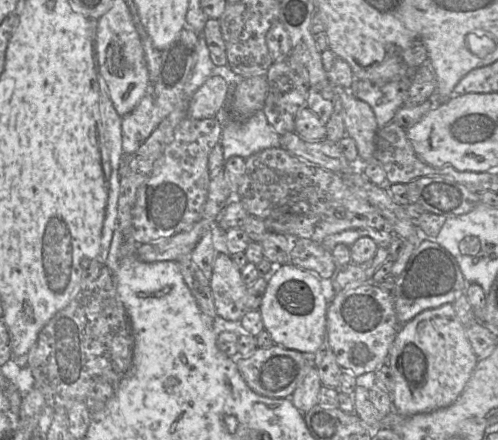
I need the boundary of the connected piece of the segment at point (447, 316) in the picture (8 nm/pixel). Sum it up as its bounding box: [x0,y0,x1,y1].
[387,303,478,417]

